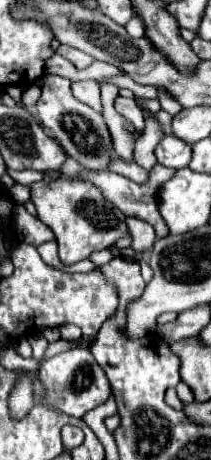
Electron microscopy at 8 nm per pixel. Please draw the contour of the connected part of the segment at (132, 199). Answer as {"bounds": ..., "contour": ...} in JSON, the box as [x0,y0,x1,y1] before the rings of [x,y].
{"bounds":[75,164,175,238],"contour":[[[155,164],[149,172],[149,180],[145,184],[137,184],[121,174],[115,174],[115,172],[107,172],[107,170],[99,170],[99,172],[91,172],[91,170],[83,170],[83,174],[75,176],[75,178],[85,178],[85,180],[91,180],[95,186],[99,186],[103,190],[103,196],[107,196],[107,200],[111,200],[121,212],[125,212],[127,216],[133,216],[133,218],[141,218],[143,222],[149,222],[153,228],[155,228],[155,234],[157,238],[161,238],[161,234],[167,234],[167,224],[165,220],[161,218],[159,214],[159,208],[157,208],[157,198],[159,198],[159,188],[175,174],[175,170],[171,168],[165,168],[161,164]]]}

